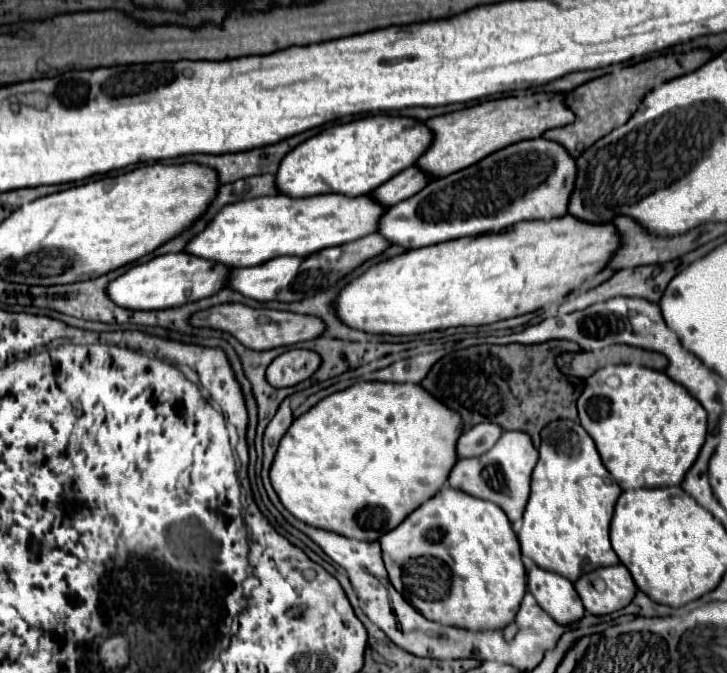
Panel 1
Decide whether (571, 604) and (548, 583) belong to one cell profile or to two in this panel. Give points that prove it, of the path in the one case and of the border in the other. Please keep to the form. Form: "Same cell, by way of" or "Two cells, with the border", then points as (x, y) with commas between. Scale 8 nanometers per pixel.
Same cell, by way of (557, 595)

